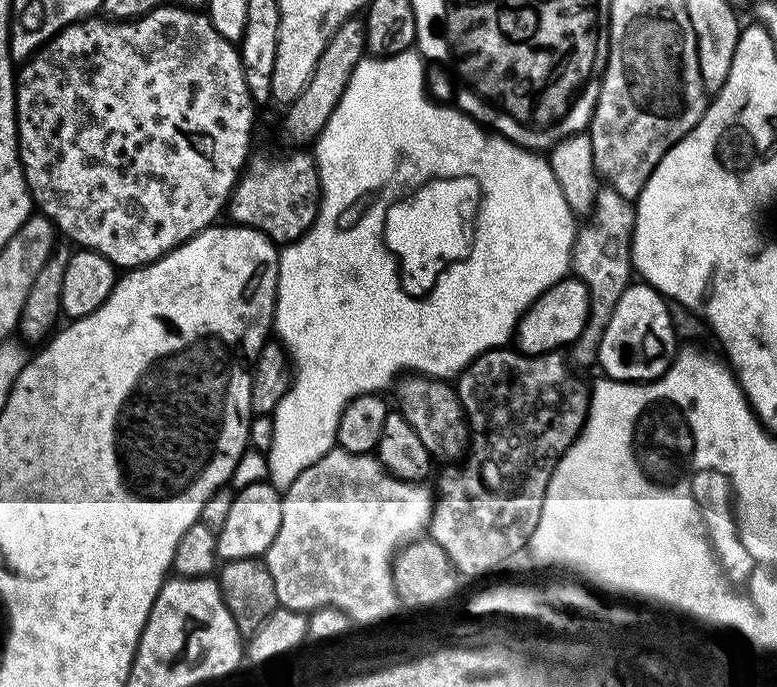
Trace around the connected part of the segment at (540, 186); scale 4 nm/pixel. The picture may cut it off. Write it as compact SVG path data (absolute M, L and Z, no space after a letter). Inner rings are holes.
M409 50L400 52L397 56L382 56L379 58L365 58L358 62L358 66L354 70L354 74L350 78L350 82L346 86L346 90L342 94L342 98L338 102L338 106L334 110L334 114L330 114L330 118L326 122L326 126L316 137L314 141L314 155L316 158L316 168L320 172L320 207L316 210L316 221L308 227L307 232L303 236L299 236L297 240L290 244L285 244L279 249L280 258L280 278L276 283L276 314L277 320L274 323L274 336L282 345L283 351L287 353L287 359L290 361L291 367L296 367L296 377L291 377L290 383L282 397L276 402L276 407L270 416L270 426L276 432L274 434L274 449L270 451L268 457L272 459L271 464L266 466L267 479L273 488L283 490L289 488L294 482L294 478L298 478L298 474L302 470L306 470L310 466L314 466L314 462L318 462L318 458L322 458L336 444L336 431L338 430L338 422L342 418L342 410L350 401L359 396L367 396L369 394L380 394L385 390L384 387L391 385L397 378L414 371L422 376L434 376L438 380L448 380L449 378L459 377L463 369L460 363L463 360L473 360L481 355L482 350L491 350L494 348L503 348L513 339L517 324L524 316L525 310L531 306L550 286L554 286L558 281L565 279L569 275L570 265L572 263L572 245L576 241L578 224L572 220L574 213L570 210L570 206L566 202L566 198L562 194L562 186L558 186L558 178L554 178L554 170L549 166L547 159L543 155L537 154L535 151L528 151L528 184L520 184L520 208L416 208L416 204L408 204L408 172L412 172L412 180L416 180L416 176L420 176L420 172L424 172L424 176L428 176L428 172L448 172L448 168L452 168L452 172L464 172L464 176L460 176L460 180L468 180L468 172L476 172L476 176L472 176L472 180L476 180L476 184L480 184L480 168L484 168L484 164L480 164L480 152L508 152L508 148L512 148L516 144L510 142L505 136L499 136L492 131L492 140L488 140L488 144L484 144L484 148L480 148L480 132L472 132L472 140L460 140L460 132L452 132L452 128L456 128L456 124L460 124L460 120L456 120L456 116L461 112L455 106L445 106L443 103L435 104L433 97L430 95L426 87L426 75L424 76L425 61L422 59L419 51ZM432 152L436 152L436 156L440 156L440 160L444 160L444 156L448 156L448 152L452 152L452 160L456 160L456 156L460 156L460 160L464 160L464 156L468 156L468 152L472 152L472 164L436 164L436 168L428 168L428 160L432 160Z

